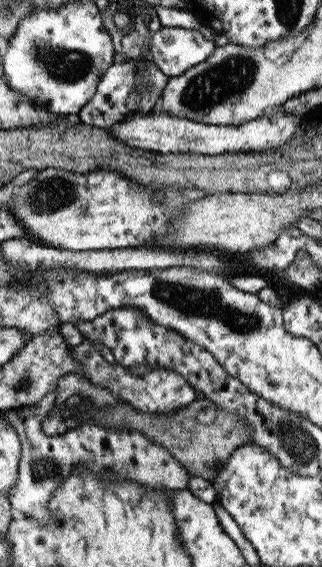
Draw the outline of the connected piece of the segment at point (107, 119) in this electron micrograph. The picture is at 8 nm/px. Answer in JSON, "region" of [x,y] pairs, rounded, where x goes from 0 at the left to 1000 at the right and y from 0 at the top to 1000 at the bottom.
{"region":[[[398,104],[398,109],[385,109],[385,113],[357,106],[317,131],[292,168],[283,168],[280,175],[248,190],[239,205],[273,224],[332,228],[370,213],[376,203],[391,203],[401,198],[469,199],[491,187],[494,171],[519,139],[522,136],[469,106],[457,106],[450,129],[425,129],[425,118],[413,106]]]}

